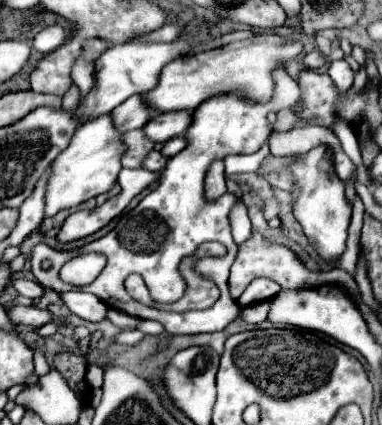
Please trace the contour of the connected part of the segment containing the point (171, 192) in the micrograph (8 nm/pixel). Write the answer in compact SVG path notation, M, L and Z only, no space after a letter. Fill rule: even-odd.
M276 70L274 72L276 88L274 96L268 104L258 104L258 102L248 102L238 96L214 96L206 102L202 102L194 110L194 120L188 132L184 134L188 138L188 146L170 158L166 170L162 172L158 180L158 188L152 190L142 202L124 214L116 228L108 232L104 238L90 242L82 248L76 250L54 250L46 244L36 244L30 252L30 262L32 262L32 272L36 280L44 288L52 288L56 292L72 290L74 284L62 282L60 280L60 268L66 260L86 254L86 252L102 252L108 258L106 268L102 274L88 286L80 286L82 292L96 294L104 304L126 312L130 316L142 318L142 320L156 320L160 322L166 332L170 334L200 334L200 332L218 332L224 330L236 316L238 316L238 302L232 300L230 290L228 290L228 272L230 266L236 258L238 246L232 240L230 232L230 212L232 206L236 204L236 196L224 194L216 202L208 202L204 198L204 174L208 172L208 166L214 160L224 160L230 154L254 154L258 152L266 140L268 140L268 120L266 114L274 108L292 108L300 110L299 105L300 90L296 80L292 80L286 70ZM204 242L222 242L228 248L228 254L224 258L218 258L218 288L220 288L220 298L216 304L208 310L194 310L194 312L164 312L156 310L150 306L142 306L140 302L132 300L128 292L124 290L124 280L130 274L140 274L146 280L146 286L150 290L150 296L154 302L176 302L184 294L184 280L178 272L178 264L182 262L184 256L192 256L200 244ZM42 260L52 260L52 270L42 270Z

